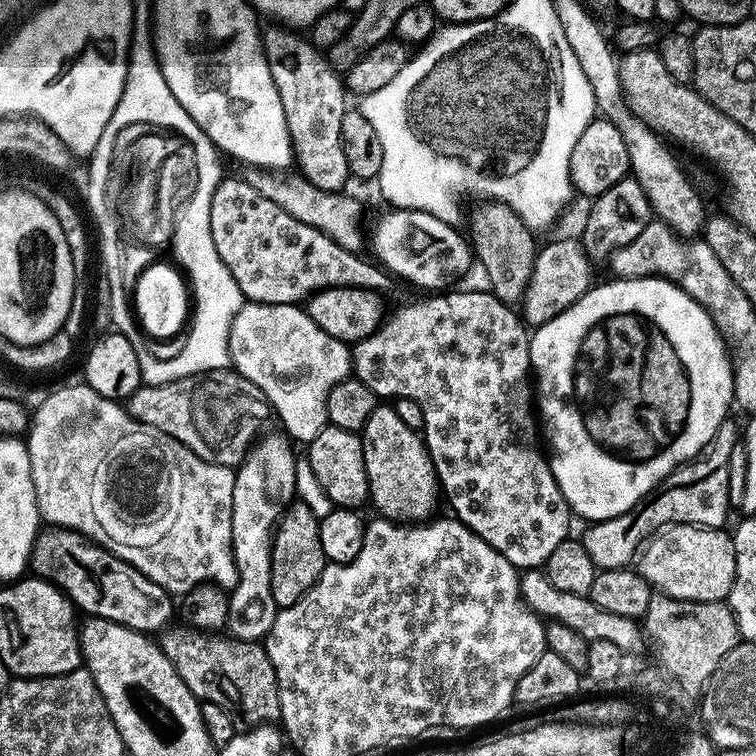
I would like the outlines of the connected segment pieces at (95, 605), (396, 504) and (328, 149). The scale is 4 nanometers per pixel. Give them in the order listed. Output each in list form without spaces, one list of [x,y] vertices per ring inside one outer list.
[[[44,530],[37,535],[36,543],[32,546],[30,568],[31,571],[36,571],[33,573],[39,579],[55,584],[81,613],[89,612],[86,613],[89,617],[106,620],[109,624],[118,624],[118,618],[120,618],[120,602],[124,600],[124,596],[120,596],[120,580],[124,584],[124,578],[128,578],[128,574],[135,569],[133,565],[124,560],[118,562],[116,556],[110,558],[110,551],[107,554],[102,554],[102,547],[97,543],[91,542],[77,532],[65,530]]]
[[[380,402],[364,423],[362,439],[368,495],[370,504],[380,511],[377,513],[393,522],[427,521],[433,515],[436,495],[439,497],[442,489],[436,479],[432,458],[417,429],[406,426],[391,403]]]
[[[288,26],[265,27],[262,32],[264,57],[270,66],[270,78],[274,78],[274,86],[278,90],[278,98],[282,102],[282,110],[286,114],[286,126],[292,139],[292,154],[295,163],[300,164],[303,179],[323,192],[336,194],[341,191],[344,183],[350,180],[346,166],[346,154],[342,154],[342,118],[346,111],[344,96],[346,84],[341,73],[337,72],[328,62],[328,57],[321,49],[312,45],[311,39],[299,36],[299,31]]]

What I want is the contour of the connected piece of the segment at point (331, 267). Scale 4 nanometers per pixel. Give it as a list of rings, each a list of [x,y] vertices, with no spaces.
[[[221,179],[210,202],[210,234],[214,238],[218,258],[229,268],[230,274],[241,288],[241,294],[254,304],[299,305],[321,288],[376,286],[372,284],[380,280],[379,274],[372,272],[371,259],[368,261],[355,256],[357,254],[355,251],[334,243],[327,234],[320,232],[314,226],[298,222],[298,218],[286,214],[282,206],[270,202],[270,198],[263,196],[247,179]]]

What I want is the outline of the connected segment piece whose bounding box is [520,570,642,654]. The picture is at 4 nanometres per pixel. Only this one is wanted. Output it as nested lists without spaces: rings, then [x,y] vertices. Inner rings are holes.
[[[528,570],[520,576],[520,595],[537,616],[548,622],[564,624],[584,640],[614,642],[614,646],[618,646],[626,654],[632,654],[632,651],[639,646],[640,636],[642,640],[642,628],[637,621],[616,614],[606,614],[606,610],[594,606],[594,602],[587,596],[562,594],[562,590],[554,590],[554,586],[550,586],[543,571]]]

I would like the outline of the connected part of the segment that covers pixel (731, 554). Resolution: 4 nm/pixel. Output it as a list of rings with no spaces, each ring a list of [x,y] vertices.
[[[673,524],[653,535],[643,545],[638,556],[638,571],[657,593],[672,596],[675,600],[706,602],[727,601],[736,577],[736,541],[727,536],[724,528],[702,528],[699,524]]]

